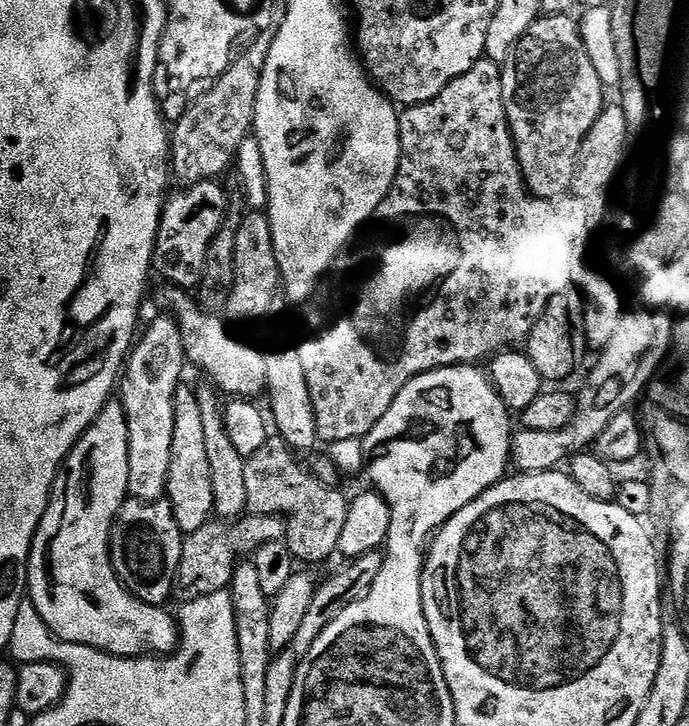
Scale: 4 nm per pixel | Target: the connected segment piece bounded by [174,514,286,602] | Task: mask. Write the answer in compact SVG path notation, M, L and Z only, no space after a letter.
M245 514L231 522L209 522L198 530L187 533L174 577L175 595L180 595L179 599L187 602L225 591L241 558L251 557L252 553L267 544L279 544L285 536L284 517L266 514Z

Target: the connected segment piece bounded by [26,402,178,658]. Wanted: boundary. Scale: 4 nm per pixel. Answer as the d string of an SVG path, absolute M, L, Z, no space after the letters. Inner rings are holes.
M109 402L105 404L103 410L96 416L95 422L82 434L80 441L72 447L70 454L64 460L60 473L57 474L55 482L52 484L52 492L48 496L48 509L44 511L44 516L40 520L40 525L36 531L36 537L32 540L32 549L28 555L26 565L26 596L32 601L32 605L38 610L42 622L52 631L53 636L60 640L65 640L71 644L81 644L96 648L100 652L109 652L112 656L127 656L135 658L137 656L150 656L153 658L163 657L165 654L173 653L178 646L178 632L174 627L174 616L168 612L163 612L163 607L147 604L131 596L130 593L120 583L116 577L115 570L112 569L112 558L110 555L110 537L112 526L116 522L116 516L120 513L122 503L122 413L119 403Z

